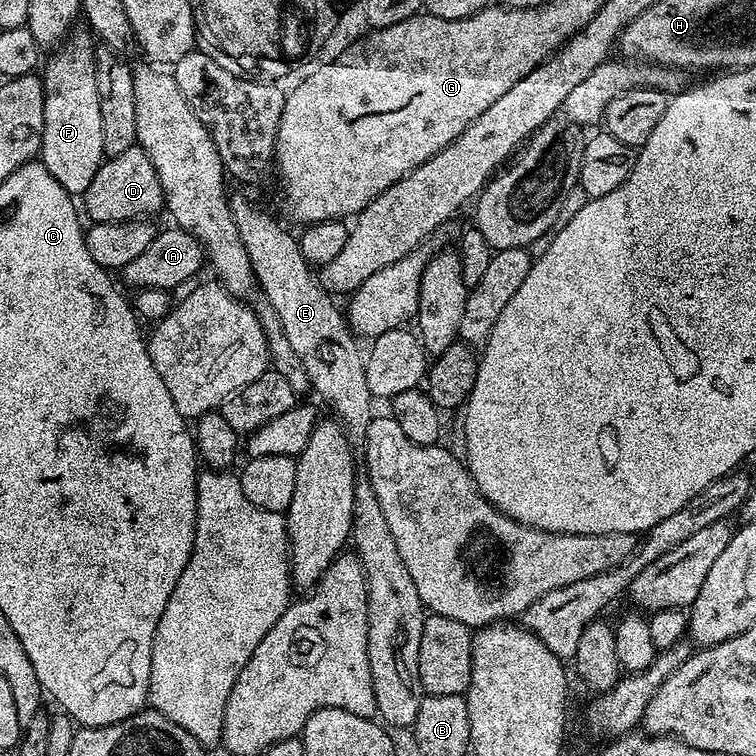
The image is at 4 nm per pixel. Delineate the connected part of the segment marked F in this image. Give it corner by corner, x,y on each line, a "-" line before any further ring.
73,31
42,64
44,129
38,160
54,174
58,186
73,194
83,194
88,189
106,159
102,146
102,110
98,106
98,85
94,82
96,48
91,31
83,31

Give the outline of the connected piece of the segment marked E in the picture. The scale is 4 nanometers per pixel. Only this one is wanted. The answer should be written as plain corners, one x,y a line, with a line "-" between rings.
233,195
230,210
250,254
250,266
254,266
256,280
266,294
282,330
286,334
294,354
306,366
311,391
317,392
332,407
331,415
346,429
349,440
363,442
374,415
374,397
370,386
366,386
364,369
365,353
360,352
354,335
343,311
336,309
333,297
319,282
313,265
302,258
299,239
291,236
274,217
263,212
256,204
251,204
244,196

